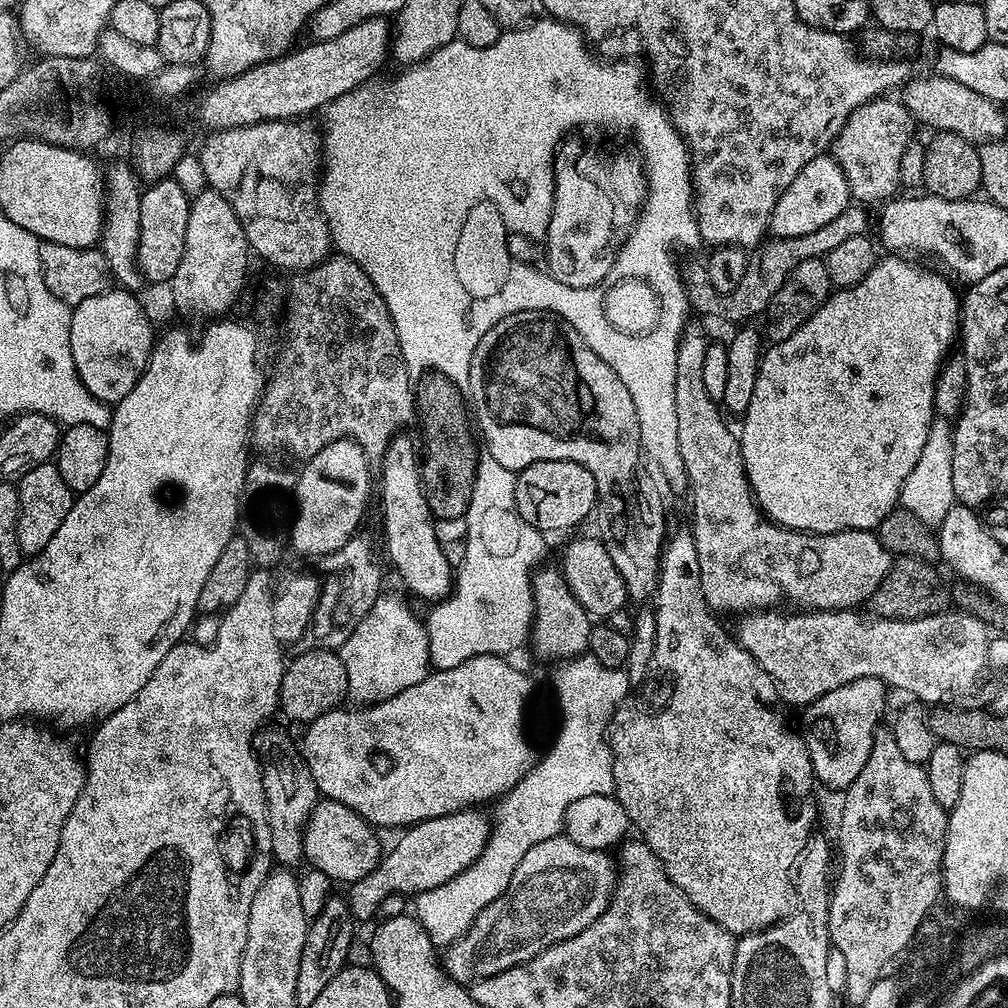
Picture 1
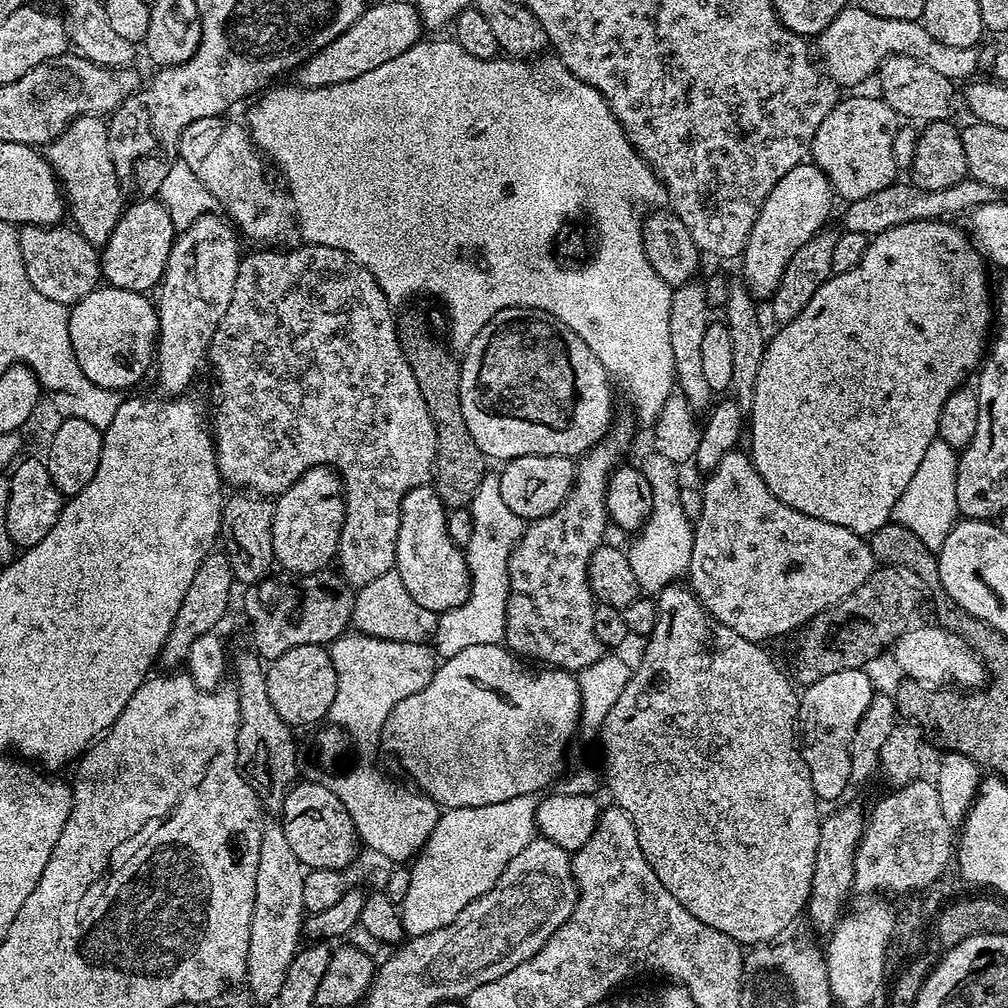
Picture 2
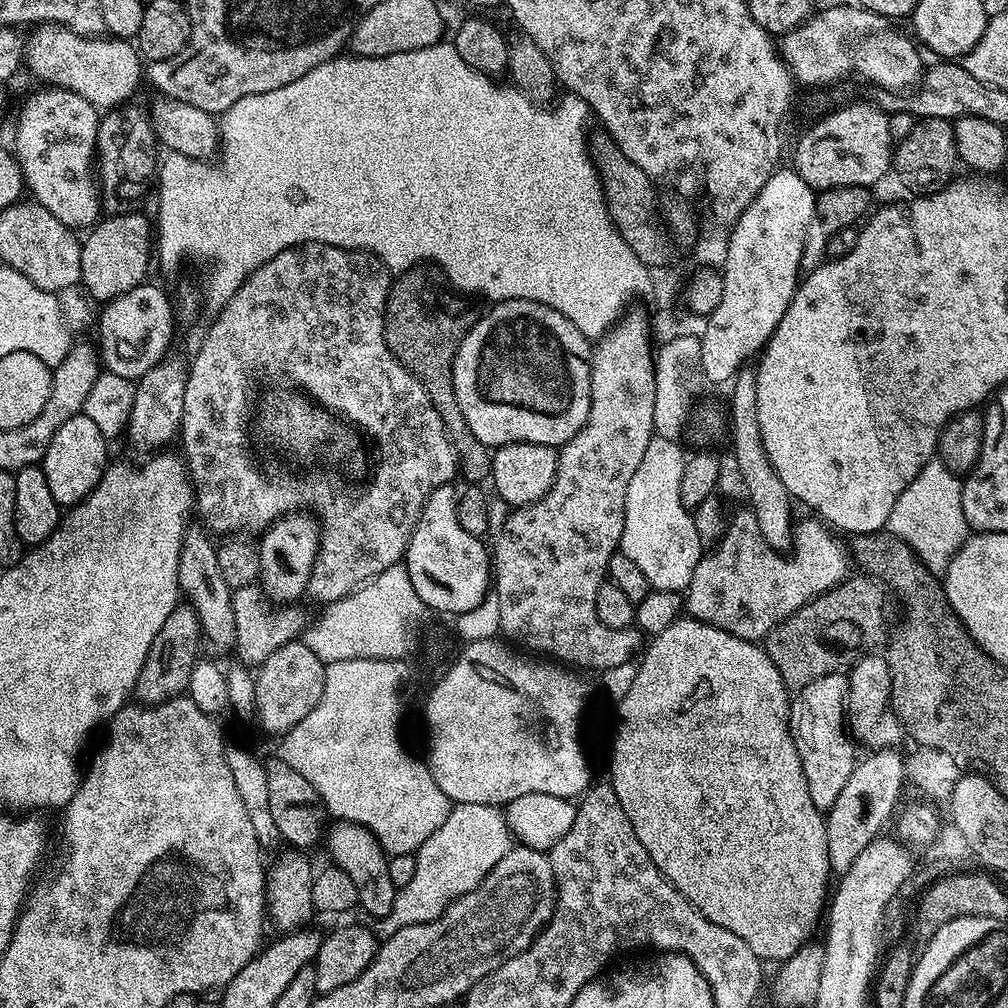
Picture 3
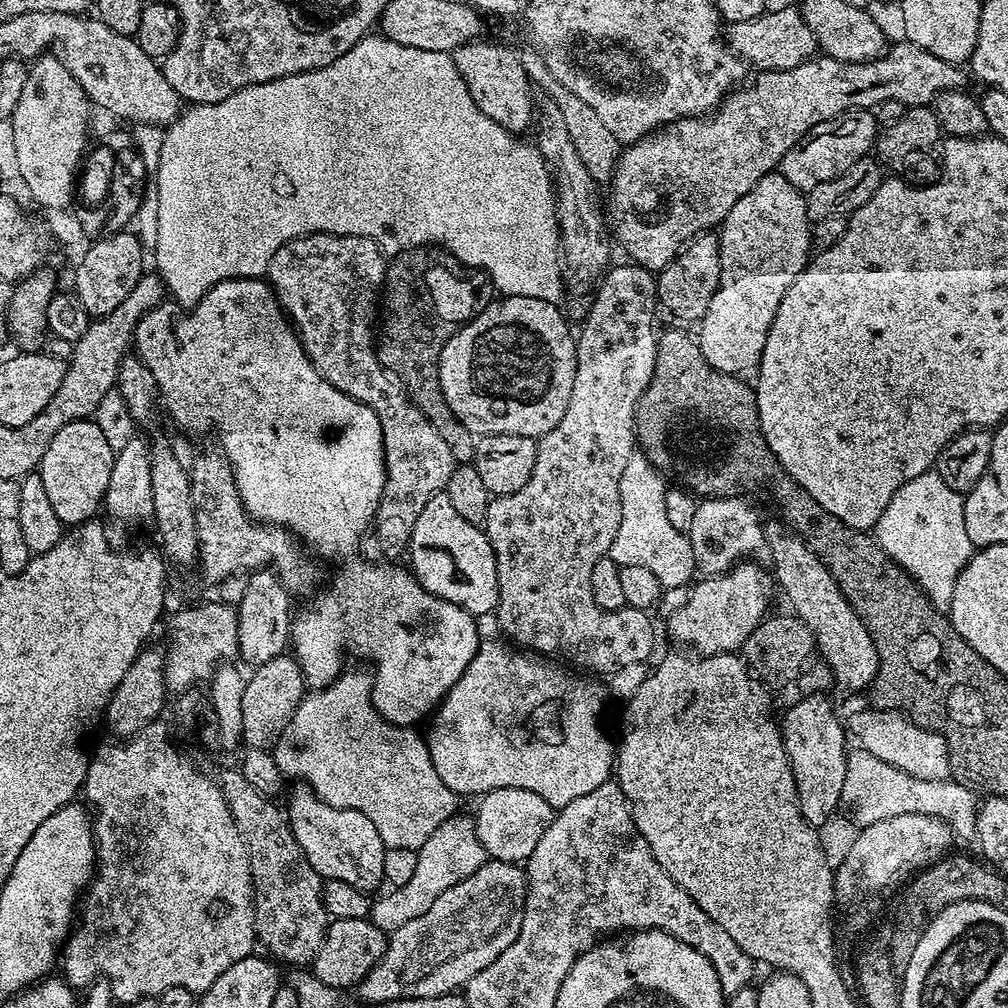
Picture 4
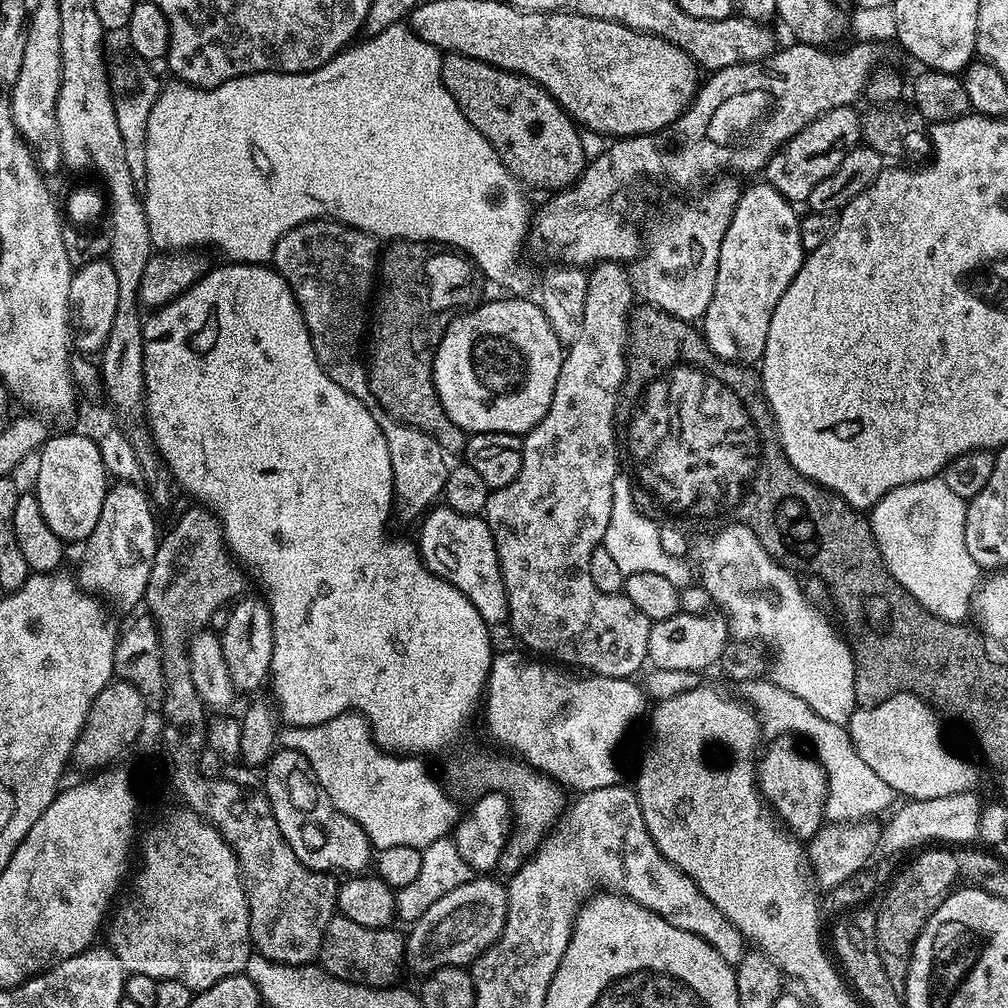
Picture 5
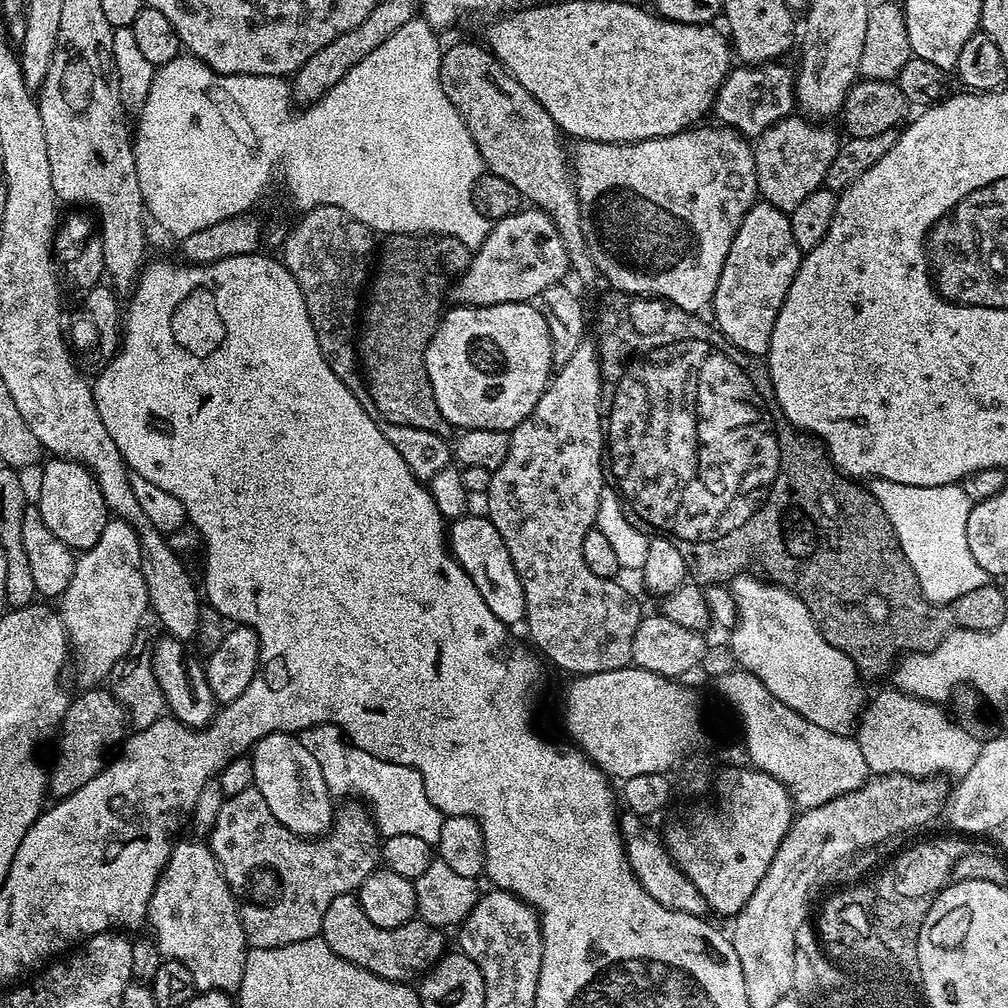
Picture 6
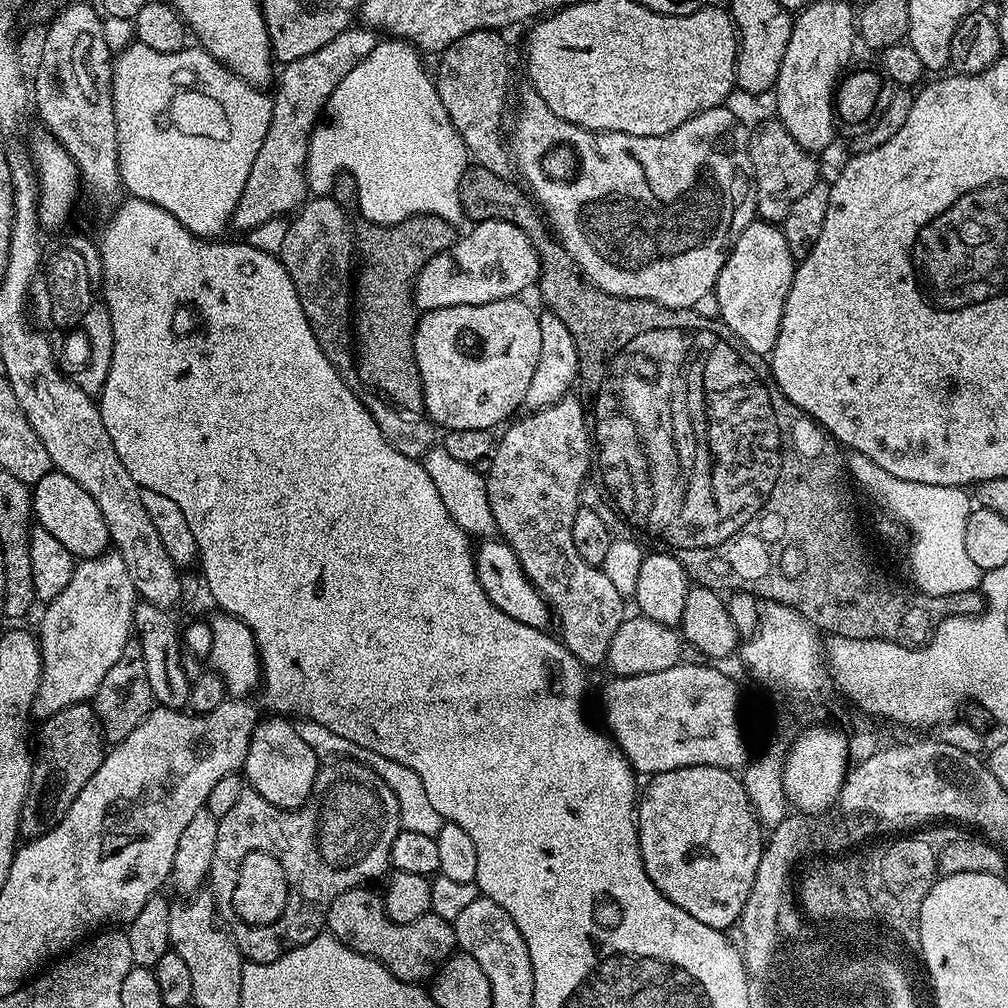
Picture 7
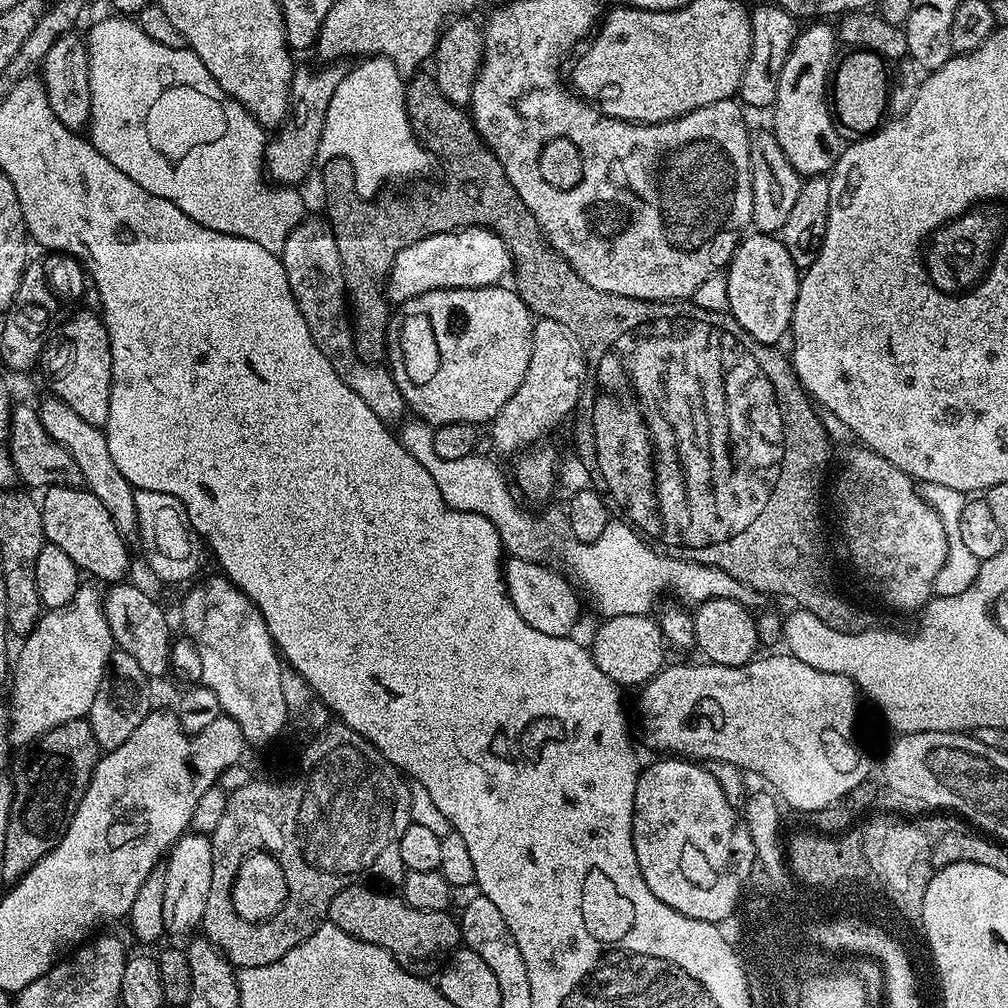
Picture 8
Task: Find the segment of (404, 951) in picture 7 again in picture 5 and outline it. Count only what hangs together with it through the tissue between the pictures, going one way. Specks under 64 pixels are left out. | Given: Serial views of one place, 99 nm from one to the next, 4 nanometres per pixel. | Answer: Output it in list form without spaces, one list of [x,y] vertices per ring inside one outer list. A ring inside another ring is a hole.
[[[339,914],[333,915],[332,921],[326,926],[320,955],[318,957],[319,967],[329,972],[334,978],[345,980],[351,984],[361,984],[367,988],[387,988],[397,983],[396,975],[400,968],[405,967],[404,941],[405,937],[395,932],[395,927],[371,928],[370,926],[358,926],[358,922],[350,922],[350,918]]]

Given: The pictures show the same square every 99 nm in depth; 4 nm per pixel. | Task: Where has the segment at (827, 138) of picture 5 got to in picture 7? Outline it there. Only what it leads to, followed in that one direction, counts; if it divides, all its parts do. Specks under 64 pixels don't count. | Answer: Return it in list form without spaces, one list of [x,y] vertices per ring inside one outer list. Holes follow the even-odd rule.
[[[771,119],[762,121],[756,129],[753,127],[749,131],[748,153],[752,163],[752,177],[756,179],[756,215],[759,219],[767,220],[769,224],[779,225],[786,218],[786,214],[790,214],[790,206],[794,206],[794,202],[798,202],[798,198],[802,198],[802,194],[806,194],[806,190],[816,184],[817,157],[798,146],[798,142],[790,138],[790,130],[786,130],[786,126],[780,123],[779,119]]]

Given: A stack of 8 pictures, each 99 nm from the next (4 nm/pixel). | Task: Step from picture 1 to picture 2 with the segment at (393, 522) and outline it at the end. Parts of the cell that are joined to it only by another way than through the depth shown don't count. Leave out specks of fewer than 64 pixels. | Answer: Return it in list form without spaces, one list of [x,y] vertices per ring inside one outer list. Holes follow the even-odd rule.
[[[431,483],[410,490],[402,498],[395,570],[402,576],[403,585],[415,602],[437,613],[462,606],[472,593],[467,555],[450,538],[447,521],[448,512]]]

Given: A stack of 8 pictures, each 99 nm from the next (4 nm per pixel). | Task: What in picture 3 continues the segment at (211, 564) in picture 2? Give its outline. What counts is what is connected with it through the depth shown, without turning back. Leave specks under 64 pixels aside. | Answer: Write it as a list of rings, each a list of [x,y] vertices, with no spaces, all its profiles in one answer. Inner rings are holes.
[[[187,602],[177,603],[170,618],[166,618],[162,630],[158,630],[150,646],[150,654],[146,654],[142,674],[136,683],[136,692],[141,705],[161,704],[187,693],[191,668],[198,661],[196,651],[200,648],[200,628],[202,628],[202,621],[192,605]]]

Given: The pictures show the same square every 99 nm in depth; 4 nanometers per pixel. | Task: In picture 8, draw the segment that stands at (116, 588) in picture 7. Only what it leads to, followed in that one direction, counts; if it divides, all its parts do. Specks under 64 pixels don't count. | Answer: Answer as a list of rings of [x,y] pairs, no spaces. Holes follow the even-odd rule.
[[[81,583],[78,594],[74,594],[71,603],[65,608],[53,608],[41,615],[30,635],[23,637],[20,653],[14,656],[14,671],[10,676],[12,700],[8,710],[8,739],[13,745],[31,745],[46,735],[54,726],[62,722],[85,719],[94,706],[94,694],[104,680],[108,659],[112,657],[114,645],[110,634],[110,622],[106,622],[104,596],[95,588],[95,583]]]

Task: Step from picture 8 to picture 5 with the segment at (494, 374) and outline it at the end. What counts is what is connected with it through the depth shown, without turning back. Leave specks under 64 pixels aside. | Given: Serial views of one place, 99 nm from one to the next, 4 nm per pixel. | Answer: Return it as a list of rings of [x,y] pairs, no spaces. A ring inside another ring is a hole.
[[[532,298],[504,299],[508,300],[492,300],[481,308],[473,307],[457,315],[449,322],[442,342],[436,347],[434,382],[438,398],[448,417],[469,434],[509,432],[520,436],[529,432],[546,418],[554,388],[558,386],[558,374],[562,374],[566,348],[558,334],[554,334],[554,326],[550,326],[550,318],[546,318],[543,308]]]

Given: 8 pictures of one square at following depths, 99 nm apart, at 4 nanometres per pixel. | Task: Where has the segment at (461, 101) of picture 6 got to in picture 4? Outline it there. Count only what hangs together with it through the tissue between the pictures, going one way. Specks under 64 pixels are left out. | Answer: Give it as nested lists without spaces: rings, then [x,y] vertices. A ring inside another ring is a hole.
[[[477,38],[458,46],[450,53],[454,66],[458,68],[458,74],[462,82],[466,82],[466,90],[470,90],[470,98],[474,98],[474,104],[486,118],[498,122],[507,132],[513,134],[524,134],[528,128],[528,123],[534,120],[534,104],[532,108],[532,92],[534,94],[534,85],[529,80],[526,70],[523,69],[521,53],[515,48],[507,48],[504,44],[491,44],[485,38]]]

